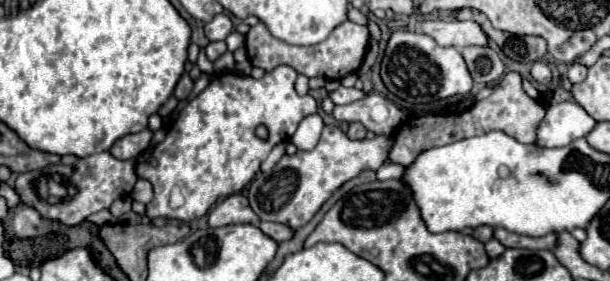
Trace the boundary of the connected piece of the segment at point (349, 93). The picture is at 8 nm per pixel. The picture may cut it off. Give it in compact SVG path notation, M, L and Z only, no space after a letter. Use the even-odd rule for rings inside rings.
M339 87L339 89L335 89L335 91L331 91L329 93L329 97L331 97L331 101L335 103L335 105L343 105L343 103L353 103L353 101L357 101L357 99L361 99L363 97L363 91L359 91L359 89L355 89L355 87Z

